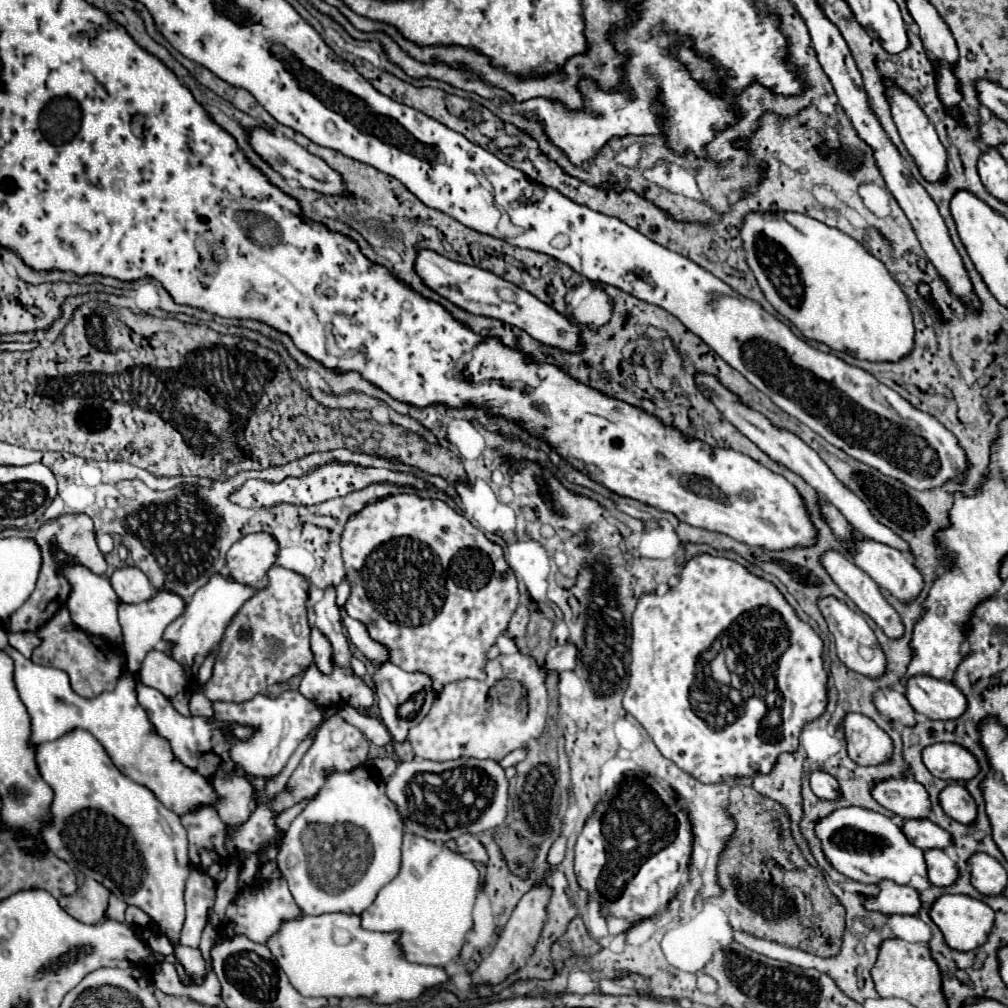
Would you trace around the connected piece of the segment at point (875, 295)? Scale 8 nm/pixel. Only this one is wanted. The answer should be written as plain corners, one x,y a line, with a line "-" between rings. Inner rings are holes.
748,212
740,226
740,238
746,264
756,276
766,300
808,340
826,344
832,350
850,352
868,362
900,362
900,358
912,352
914,324
906,294
886,266
852,236
798,212

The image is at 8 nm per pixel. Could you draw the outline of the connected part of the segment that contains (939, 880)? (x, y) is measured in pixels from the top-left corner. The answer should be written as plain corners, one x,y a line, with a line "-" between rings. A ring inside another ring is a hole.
926,850
926,864
928,864
928,878
934,886
952,886
960,872
956,870
956,862
944,850

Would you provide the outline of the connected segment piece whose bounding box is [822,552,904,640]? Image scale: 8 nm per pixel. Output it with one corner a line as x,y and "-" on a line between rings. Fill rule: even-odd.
826,552
826,556
822,558
822,564
824,564
824,568
828,570
828,574
832,576
832,580
840,586
840,590
846,592
848,598
850,598
866,616
870,616
870,618
878,624
878,628
880,628
888,638
896,638
896,640
898,640
898,638
904,636
904,624
902,624
898,612
884,600
878,584
876,584
868,574
864,574
852,560
844,558
844,556
838,554
838,552

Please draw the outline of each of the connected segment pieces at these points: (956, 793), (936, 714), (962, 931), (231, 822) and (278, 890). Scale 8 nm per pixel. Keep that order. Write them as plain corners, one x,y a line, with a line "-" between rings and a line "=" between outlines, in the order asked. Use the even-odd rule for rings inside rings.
950,784
940,794
942,808
948,816
952,816
956,822
970,826
978,818
978,806
974,798
968,794
964,784
=
930,676
910,678
906,698
918,714
932,720
956,720
968,706
960,688
=
962,894
940,896
934,902
932,910
930,910
930,918
942,930
942,934
946,938
946,944
950,948
954,948
954,950
960,950
960,952
980,948
988,940
988,934
990,934
990,930
994,926
994,910
988,904
984,904
982,900
976,900
976,898
970,898
970,896
962,896
=
216,774
214,790
222,796
222,800
216,804
220,820
226,826
240,826
240,822
248,820
248,814
252,812
252,784
246,778
220,778
=
284,878
276,880
264,880
264,884
254,884
246,892
240,892
236,900
226,910
228,922
234,922
234,934
244,934
254,942
266,944
266,940
278,932
282,920
292,920
302,914
302,910
296,906

